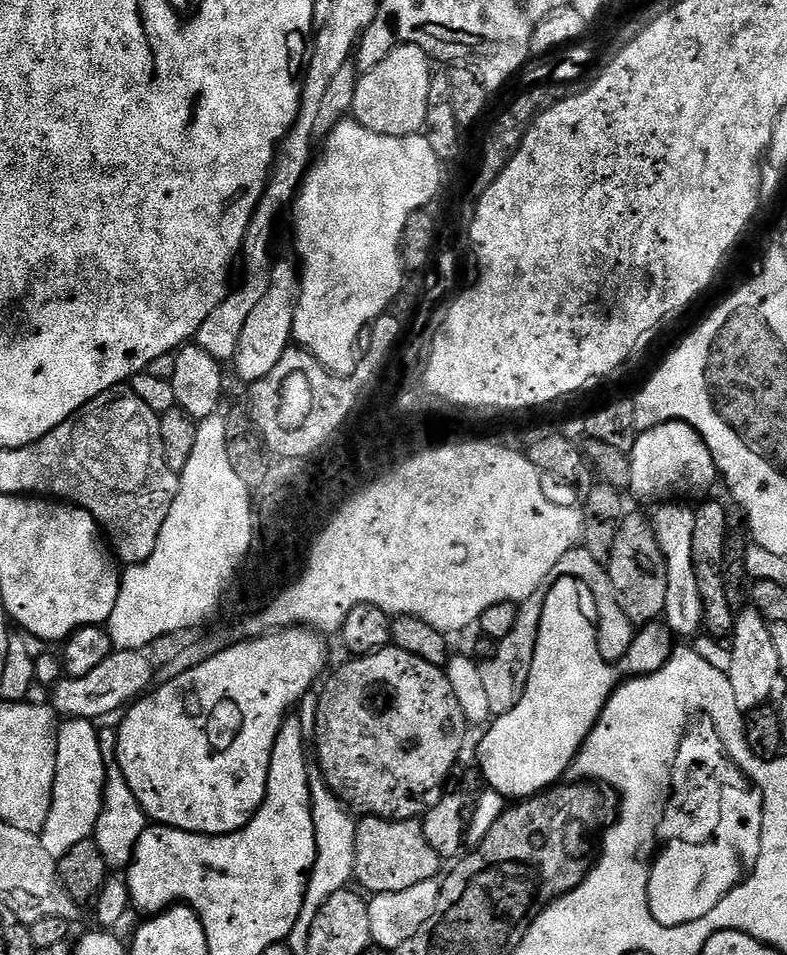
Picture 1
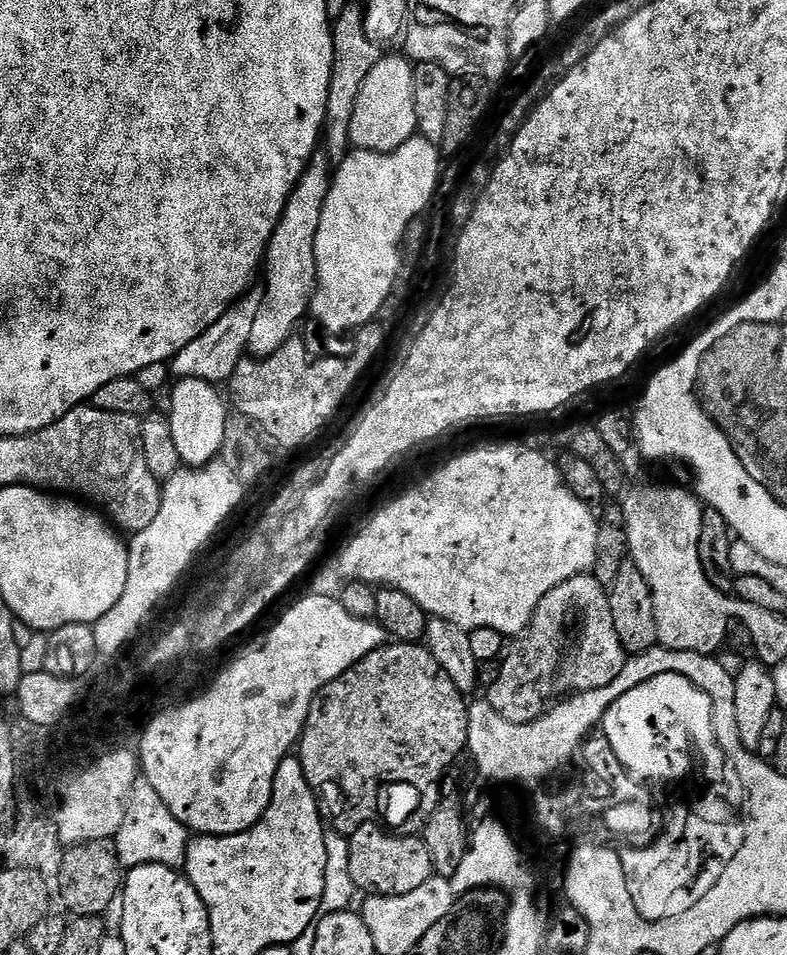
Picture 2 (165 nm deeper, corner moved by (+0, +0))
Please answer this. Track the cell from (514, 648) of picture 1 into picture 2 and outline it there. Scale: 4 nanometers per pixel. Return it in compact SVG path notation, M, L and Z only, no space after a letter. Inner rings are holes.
M585 574L554 586L538 602L527 632L511 641L499 661L500 673L486 693L490 706L502 718L516 724L529 723L545 713L548 699L563 684L572 688L573 693L599 690L622 674L626 653L622 642L618 642L618 630L614 630L608 594L607 587L600 585L592 574ZM572 612L580 619L580 637L576 649L564 660L564 624L571 622Z

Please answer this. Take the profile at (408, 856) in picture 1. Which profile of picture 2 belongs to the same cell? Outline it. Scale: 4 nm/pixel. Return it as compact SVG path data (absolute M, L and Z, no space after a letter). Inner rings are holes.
M364 822L349 839L350 877L355 887L368 896L401 896L418 890L434 873L426 842L419 835L404 836L385 830L379 823Z

